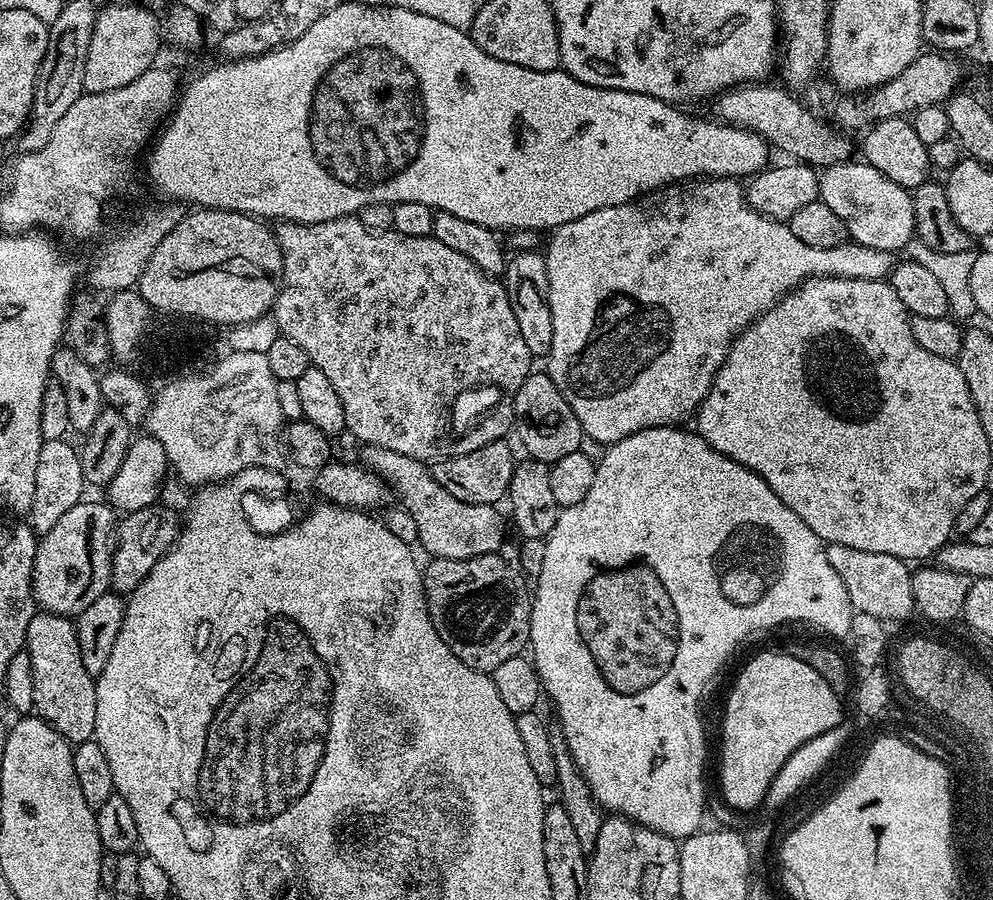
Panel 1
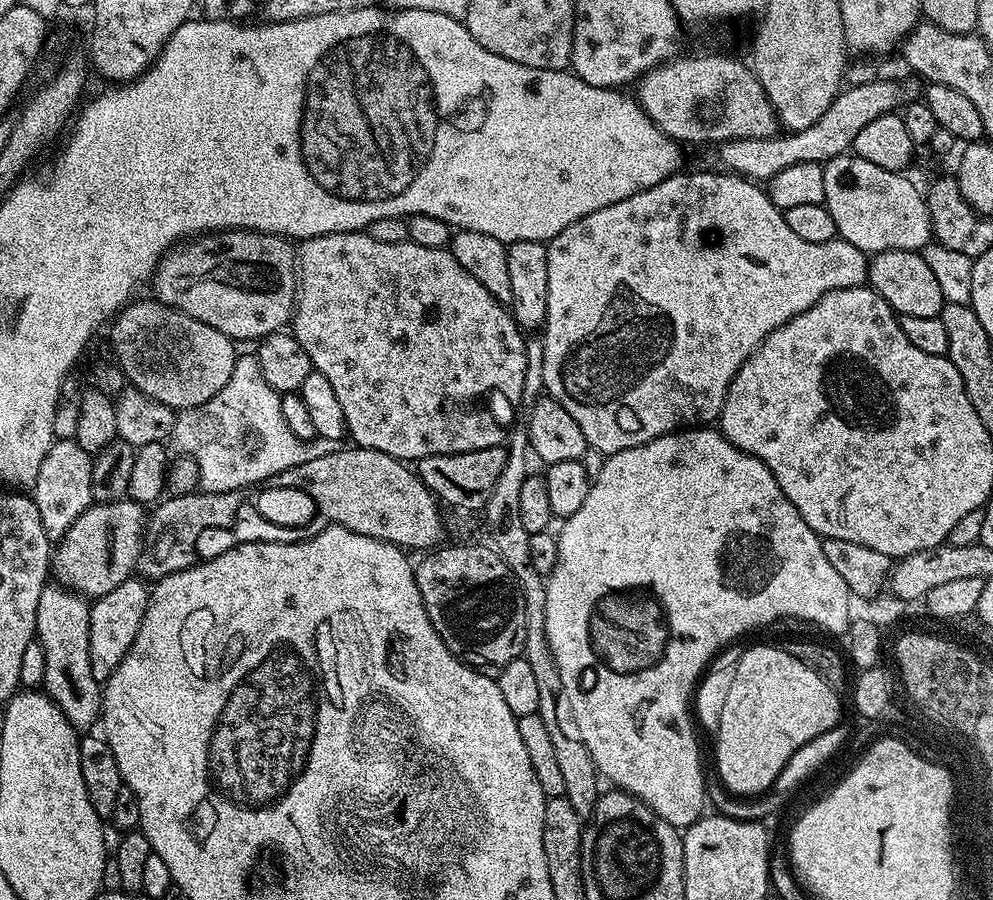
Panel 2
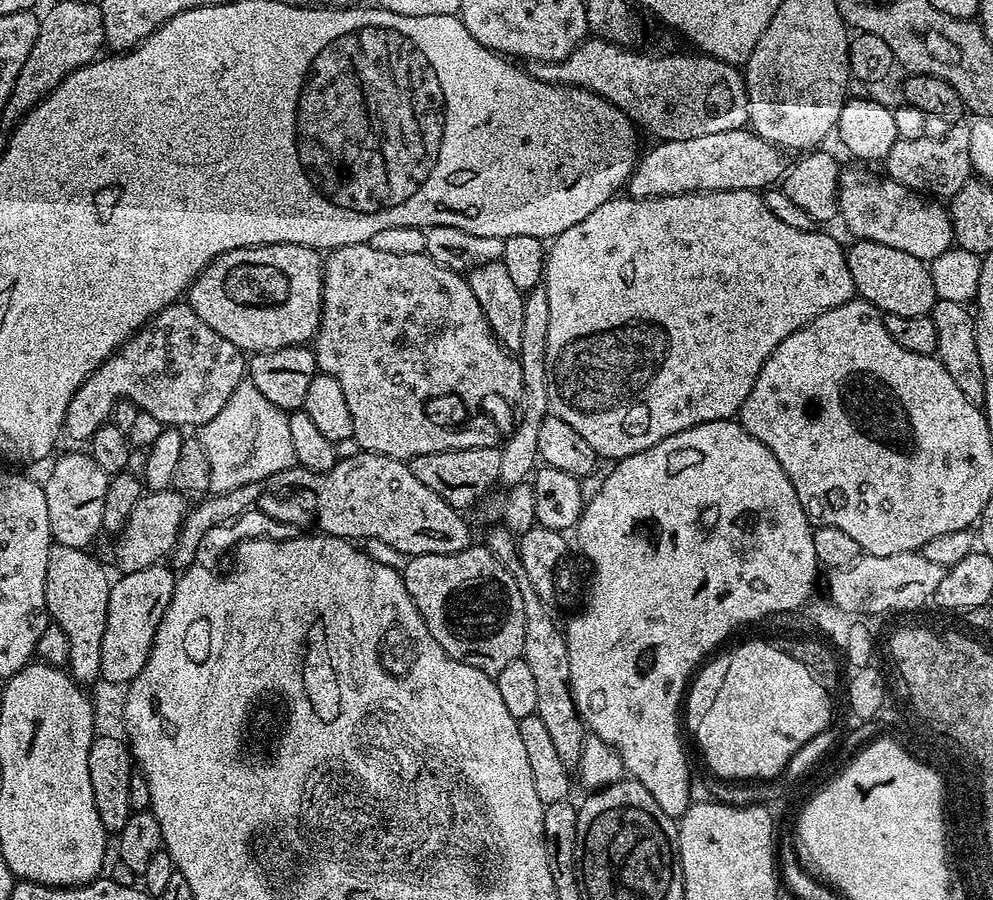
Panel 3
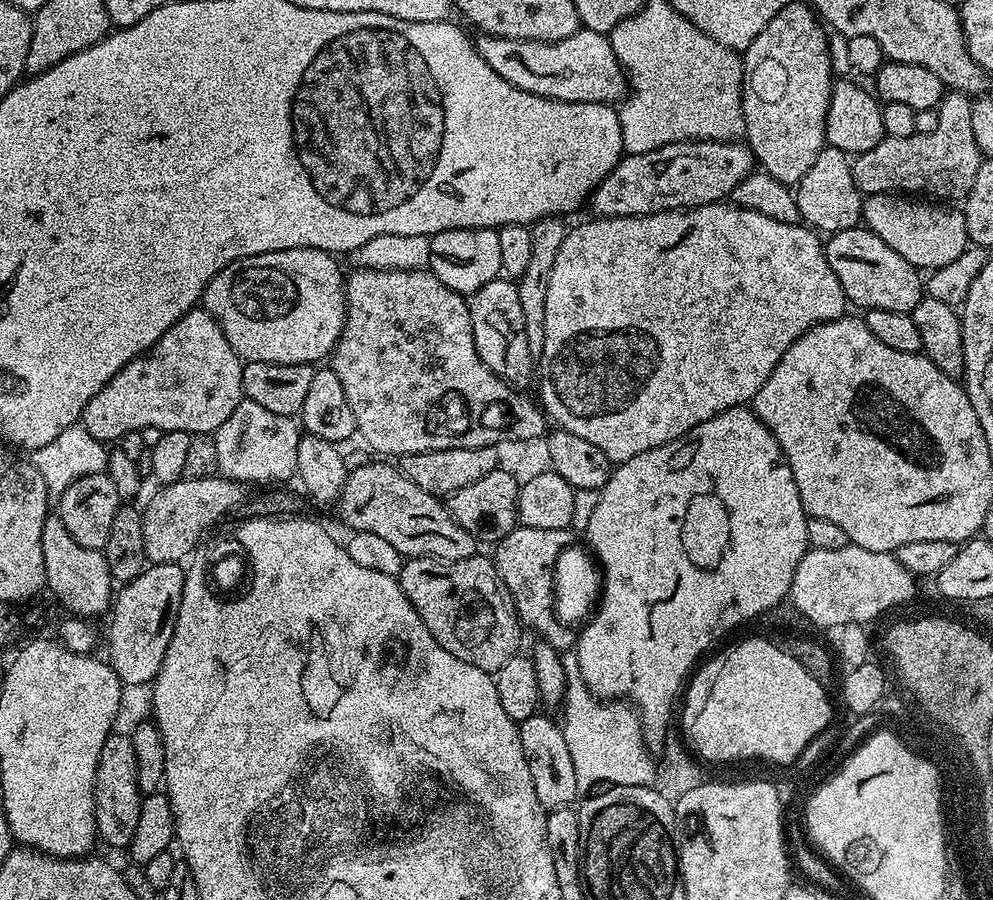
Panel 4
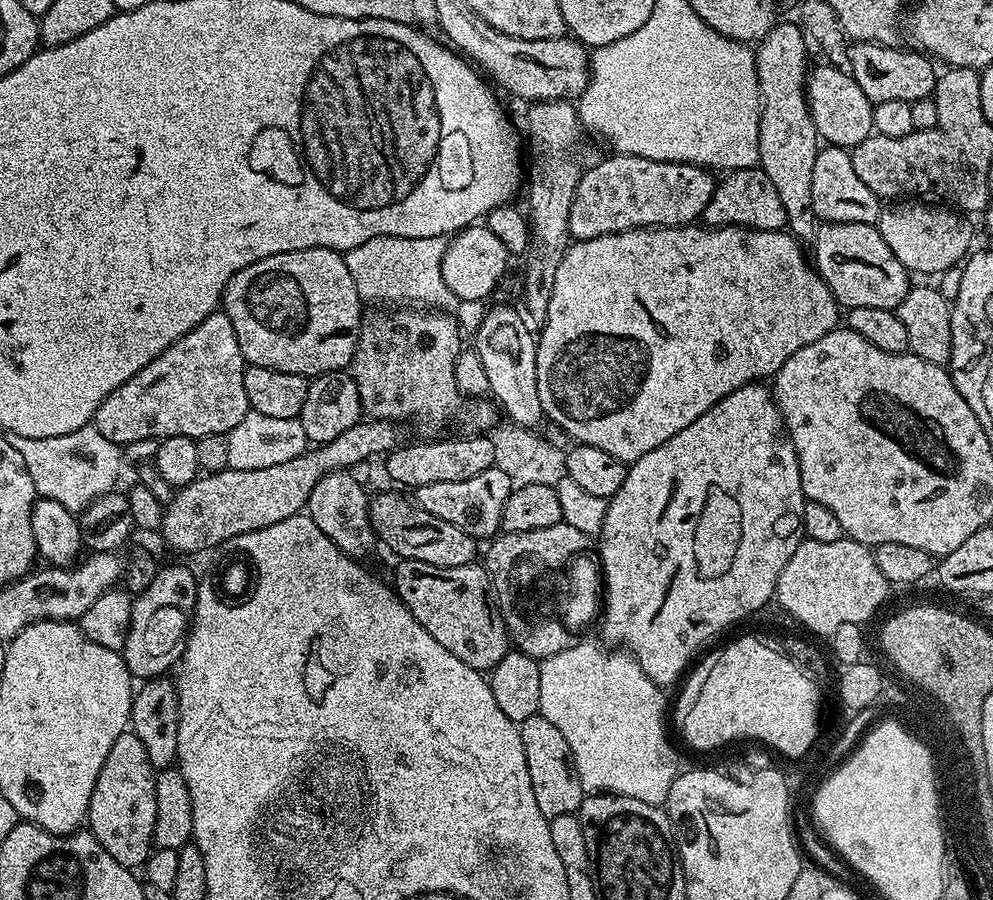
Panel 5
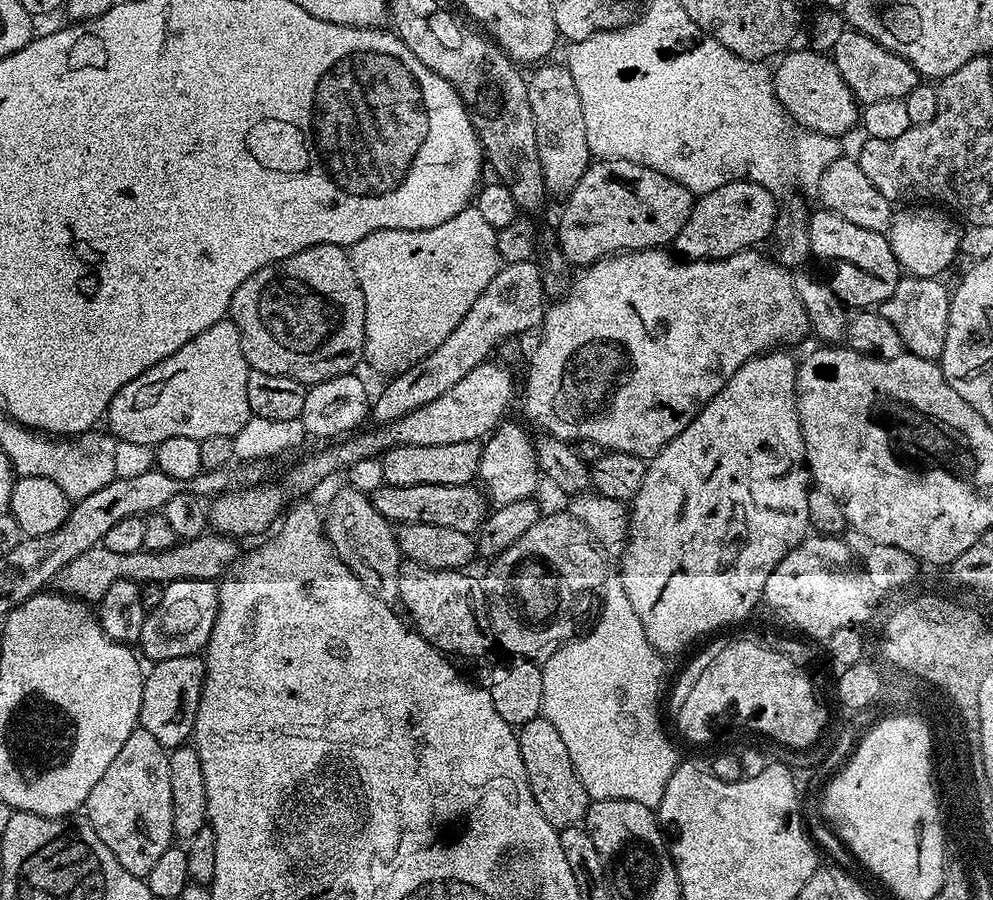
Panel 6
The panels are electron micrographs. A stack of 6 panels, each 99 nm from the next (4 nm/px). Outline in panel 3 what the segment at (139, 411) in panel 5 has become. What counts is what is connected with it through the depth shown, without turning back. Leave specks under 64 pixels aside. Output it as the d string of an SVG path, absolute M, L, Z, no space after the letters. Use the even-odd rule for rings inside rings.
M177 302L133 332L105 364L74 390L70 406L66 406L64 432L72 440L91 440L100 427L109 423L119 400L132 400L139 411L152 414L165 426L201 426L226 406L245 376L245 353L222 334L210 330L187 302Z

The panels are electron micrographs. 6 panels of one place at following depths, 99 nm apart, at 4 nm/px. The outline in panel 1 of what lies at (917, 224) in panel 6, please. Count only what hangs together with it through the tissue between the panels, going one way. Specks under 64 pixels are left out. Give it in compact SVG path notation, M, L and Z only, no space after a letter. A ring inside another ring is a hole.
M843 167L825 168L819 173L819 199L846 226L849 237L862 246L874 246L874 250L886 250L896 254L904 250L908 240L913 238L916 231L914 214L911 207L896 208L896 195L901 195L900 189L894 182L884 176L867 174L855 176L852 172L844 172Z

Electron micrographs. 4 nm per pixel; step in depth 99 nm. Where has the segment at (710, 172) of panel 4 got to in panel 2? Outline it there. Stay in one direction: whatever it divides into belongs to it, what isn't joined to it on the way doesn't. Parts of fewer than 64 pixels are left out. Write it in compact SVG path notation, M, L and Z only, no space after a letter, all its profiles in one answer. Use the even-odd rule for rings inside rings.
M919 79L912 80L868 80L865 84L856 84L853 88L845 87L830 102L826 114L814 122L814 126L806 126L801 132L777 134L770 138L746 138L745 140L725 140L719 145L716 156L720 159L719 167L725 172L737 176L747 176L749 180L767 182L778 174L778 170L786 170L786 166L794 166L798 162L814 162L824 164L835 156L840 156L851 149L854 138L874 118L882 118L887 112L902 110L907 104L915 104L921 99L922 84Z

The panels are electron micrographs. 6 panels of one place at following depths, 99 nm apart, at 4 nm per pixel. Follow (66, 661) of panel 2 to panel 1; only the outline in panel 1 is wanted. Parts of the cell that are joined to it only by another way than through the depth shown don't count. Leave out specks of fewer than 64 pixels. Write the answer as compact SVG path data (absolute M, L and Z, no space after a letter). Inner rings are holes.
M37 611L26 626L24 648L34 670L35 715L51 726L62 740L75 746L93 739L96 713L96 682L82 666L82 650L78 650L75 623L69 617Z

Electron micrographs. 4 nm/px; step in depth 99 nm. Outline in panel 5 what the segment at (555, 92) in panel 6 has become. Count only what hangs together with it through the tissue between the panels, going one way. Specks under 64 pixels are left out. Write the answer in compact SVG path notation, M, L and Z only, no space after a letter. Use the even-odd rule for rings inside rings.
M537 100L529 103L528 108L528 140L526 136L526 146L532 150L532 174L527 175L526 178L526 192L528 188L528 208L526 207L526 215L528 217L528 227L530 233L528 236L528 251L524 253L522 257L522 263L524 263L524 308L527 319L531 321L533 325L543 325L546 314L548 313L548 307L550 306L550 297L554 295L554 278L558 274L558 265L562 262L562 258L566 254L569 244L573 243L572 235L570 234L570 206L574 202L574 194L578 190L578 182L582 175L582 163L580 164L580 132L582 133L582 125L580 122L580 113L575 103L567 100Z

